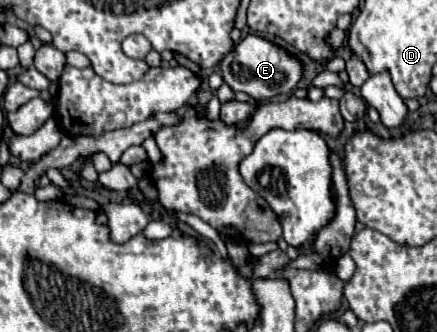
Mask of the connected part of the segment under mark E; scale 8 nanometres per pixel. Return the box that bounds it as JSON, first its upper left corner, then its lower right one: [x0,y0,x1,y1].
[221,34,303,100]

